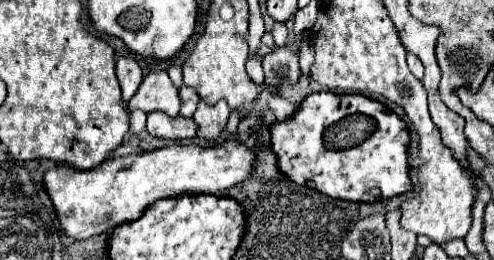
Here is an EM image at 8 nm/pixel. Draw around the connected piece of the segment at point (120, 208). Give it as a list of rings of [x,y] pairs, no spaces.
[[[231,111],[226,125],[231,136],[222,145],[214,147],[172,145],[140,155],[114,157],[88,171],[70,169],[68,165],[48,169],[44,173],[42,185],[54,205],[60,229],[72,239],[88,239],[110,233],[116,225],[136,221],[154,201],[200,193],[216,195],[246,181],[252,177],[256,157],[246,149],[246,145],[232,139],[239,122],[239,112]]]

